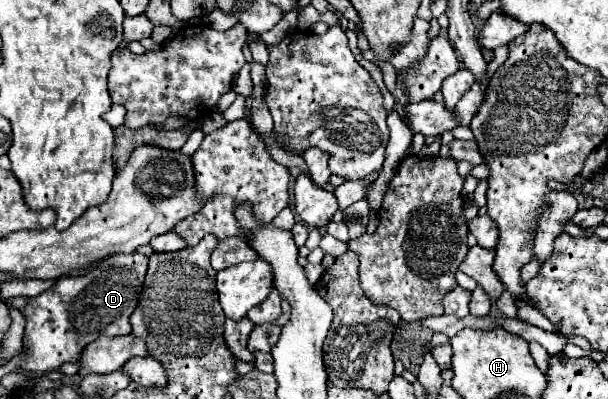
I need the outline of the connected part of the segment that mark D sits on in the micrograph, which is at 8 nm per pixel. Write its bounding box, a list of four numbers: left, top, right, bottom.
[20,252,148,372]

